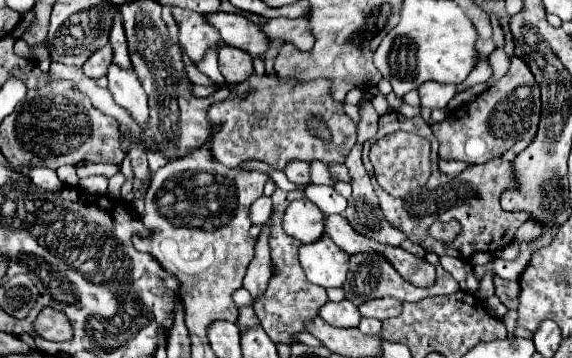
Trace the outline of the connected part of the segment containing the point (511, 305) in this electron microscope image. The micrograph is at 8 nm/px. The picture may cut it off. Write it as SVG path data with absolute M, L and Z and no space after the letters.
M493 277L495 283L495 295L501 299L501 303L507 305L507 309L517 309L519 305L519 283L507 281L501 277Z

